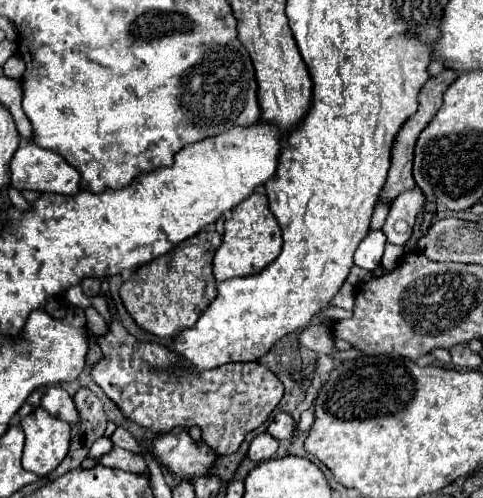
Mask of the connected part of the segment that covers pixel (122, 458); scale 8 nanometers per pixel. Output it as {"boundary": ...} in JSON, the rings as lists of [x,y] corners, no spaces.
{"boundary":[[[112,448],[106,456],[100,458],[100,464],[104,466],[112,466],[112,468],[120,468],[124,472],[134,472],[134,474],[148,474],[148,464],[144,458],[136,456],[124,448]]]}

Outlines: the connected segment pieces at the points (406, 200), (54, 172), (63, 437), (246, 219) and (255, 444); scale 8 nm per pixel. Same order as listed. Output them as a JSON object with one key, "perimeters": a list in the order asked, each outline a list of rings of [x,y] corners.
{"perimeters":[[[[418,188],[400,194],[392,206],[390,214],[382,226],[382,232],[388,240],[388,244],[400,244],[404,246],[412,234],[412,228],[416,224],[416,214],[424,206],[424,194],[420,194]]],[[[24,142],[12,162],[10,162],[10,184],[16,188],[16,190],[36,190],[36,192],[50,192],[50,194],[62,194],[62,196],[74,196],[80,188],[78,188],[78,180],[80,180],[80,174],[78,170],[74,170],[72,166],[68,166],[68,162],[50,152],[50,150],[42,150],[40,146],[36,146],[34,142]]],[[[36,408],[20,420],[26,434],[22,468],[36,476],[48,476],[66,458],[70,448],[70,424]]],[[[252,194],[244,202],[240,202],[230,216],[226,218],[226,232],[222,238],[222,246],[218,248],[212,272],[216,282],[238,278],[238,276],[252,276],[262,272],[276,256],[282,252],[282,234],[276,218],[268,208],[268,200],[262,194]]],[[[258,434],[252,438],[250,450],[248,450],[248,458],[258,464],[264,460],[270,460],[278,450],[278,442],[270,436],[270,434]]]]}

